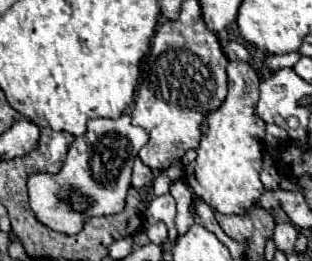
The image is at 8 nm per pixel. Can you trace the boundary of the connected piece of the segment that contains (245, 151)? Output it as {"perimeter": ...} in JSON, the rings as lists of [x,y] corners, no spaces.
{"perimeter":[[[230,62],[228,96],[224,104],[208,116],[208,134],[200,140],[200,146],[196,148],[196,160],[190,162],[184,170],[186,184],[220,214],[242,214],[264,192],[258,172],[262,166],[262,144],[266,124],[254,116],[258,84],[260,78],[250,64]]]}

